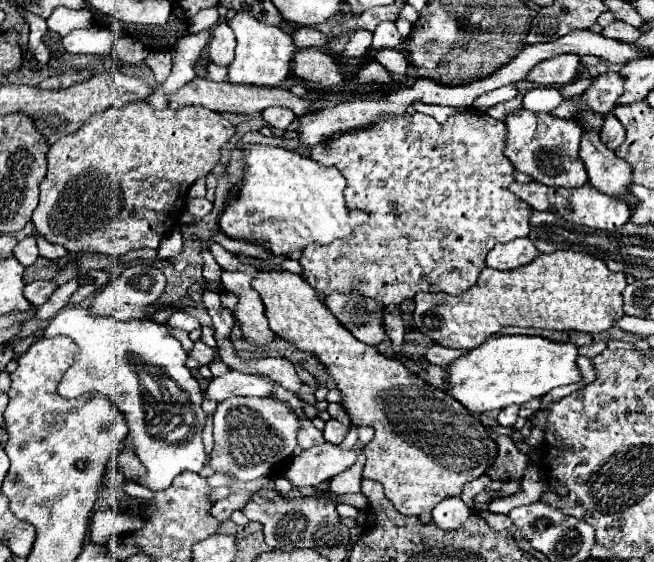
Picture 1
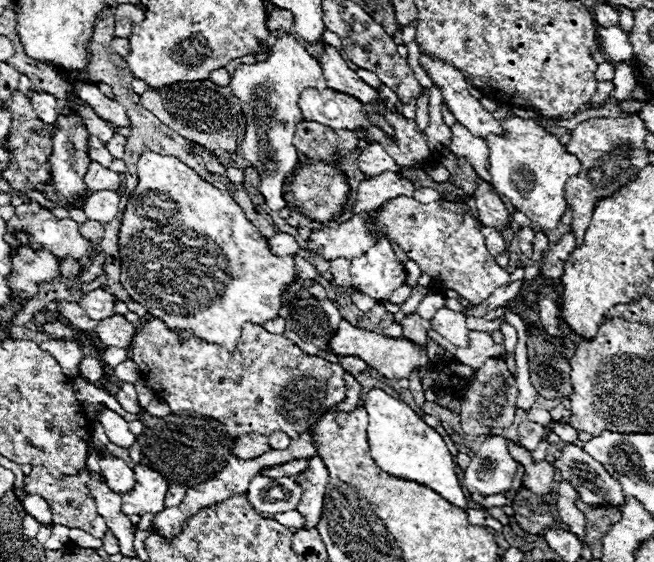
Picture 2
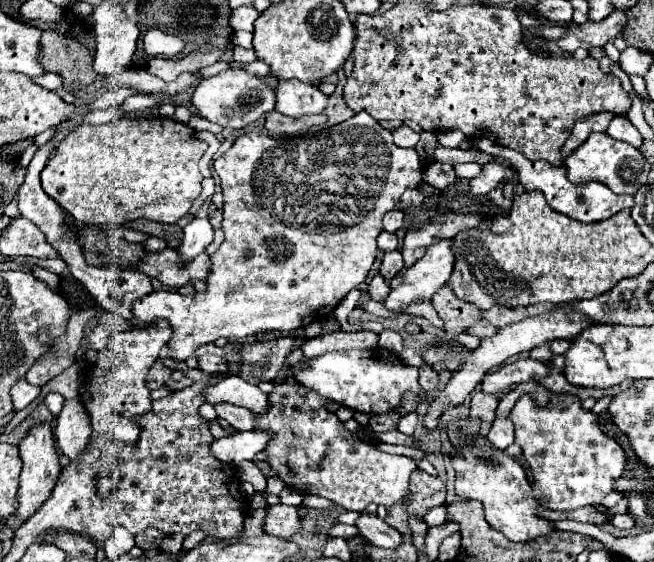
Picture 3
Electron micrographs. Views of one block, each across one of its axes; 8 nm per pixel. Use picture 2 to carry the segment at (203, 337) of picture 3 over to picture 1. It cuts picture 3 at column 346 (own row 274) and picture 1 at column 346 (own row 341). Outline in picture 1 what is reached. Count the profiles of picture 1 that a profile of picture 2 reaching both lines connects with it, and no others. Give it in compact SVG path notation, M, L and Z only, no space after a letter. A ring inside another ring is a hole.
M244 144L242 154L244 176L240 190L228 200L220 216L220 230L230 238L254 242L280 256L302 250L308 244L330 244L336 238L348 238L368 218L366 212L346 206L346 180L338 168L322 166L280 146Z

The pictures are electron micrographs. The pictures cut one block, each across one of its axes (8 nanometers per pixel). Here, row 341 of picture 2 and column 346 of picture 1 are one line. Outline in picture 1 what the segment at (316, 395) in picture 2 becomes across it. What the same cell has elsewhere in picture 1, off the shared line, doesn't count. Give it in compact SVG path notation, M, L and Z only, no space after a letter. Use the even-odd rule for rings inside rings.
M462 110L454 116L448 118L448 122L444 124L438 124L432 116L426 116L426 114L404 114L404 116L398 116L398 118L386 118L386 120L380 120L368 128L362 128L358 132L346 132L342 136L336 136L332 140L326 140L326 142L320 142L312 148L310 152L310 158L318 160L320 164L324 166L336 166L342 176L348 180L348 186L344 190L344 196L346 196L346 206L348 208L360 208L360 210L366 210L370 216L364 224L360 224L352 238L346 238L346 240L336 240L328 246L320 246L320 244L310 244L306 250L302 250L302 258L300 258L300 264L302 264L302 274L304 274L304 280L316 288L318 292L322 292L324 296L328 296L330 292L334 290L340 290L340 292L346 292L348 288L360 284L360 292L364 296L372 296L384 304L402 304L406 298L414 298L418 292L446 292L446 294L452 294L452 296L458 296L460 292L468 290L470 286L476 284L478 280L478 274L484 270L484 258L486 254L498 244L498 242L512 242L516 238L522 238L522 236L528 236L528 216L532 212L532 208L520 200L518 196L514 196L508 186L514 182L512 178L512 172L514 172L514 166L512 162L508 160L508 156L504 156L504 136L506 136L506 128L504 128L504 122L500 120L494 120L490 118L486 112L472 112L472 110Z

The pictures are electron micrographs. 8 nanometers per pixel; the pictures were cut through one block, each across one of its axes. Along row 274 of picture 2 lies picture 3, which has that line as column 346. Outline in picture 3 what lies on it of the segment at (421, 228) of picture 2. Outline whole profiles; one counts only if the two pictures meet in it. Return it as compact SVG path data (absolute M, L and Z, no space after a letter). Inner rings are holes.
M300 360L298 364L288 368L286 382L276 386L268 396L270 398L268 410L264 414L254 416L256 430L272 430L274 432L272 442L264 450L268 456L268 464L276 470L276 474L284 480L286 486L298 488L302 494L316 494L316 496L324 496L328 500L334 500L334 504L344 508L344 510L362 512L370 502L384 504L386 508L396 504L396 502L402 502L408 494L408 478L410 478L412 470L416 468L416 462L412 458L406 458L406 456L384 454L384 452L376 450L374 444L356 438L354 432L344 428L344 424L336 418L336 414L330 414L326 410L324 398L318 396L316 392L308 392L306 398L300 398L298 384L296 384L294 376L302 368L302 362L306 362L306 360Z

